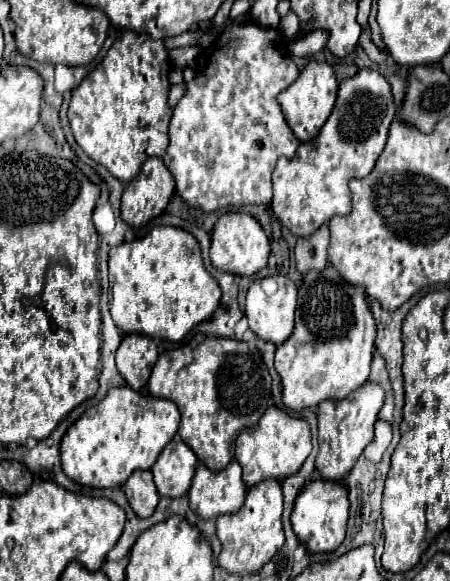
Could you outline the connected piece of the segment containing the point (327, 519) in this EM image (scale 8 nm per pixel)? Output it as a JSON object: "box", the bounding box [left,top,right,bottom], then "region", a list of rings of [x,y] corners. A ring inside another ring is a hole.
{"box":[290,480,348,552],"region":[[[312,480],[304,486],[300,496],[294,502],[290,522],[298,536],[298,540],[310,552],[332,552],[336,550],[346,534],[348,522],[348,490],[340,482],[326,482],[326,480]]]}

